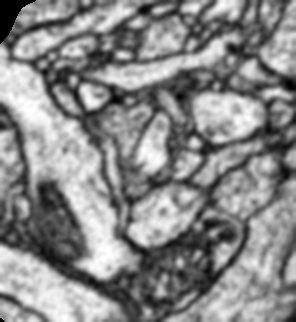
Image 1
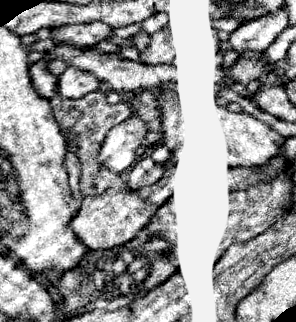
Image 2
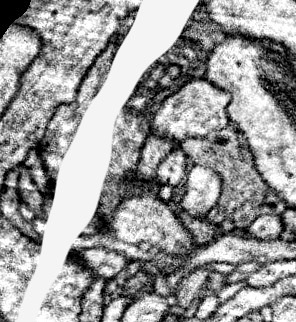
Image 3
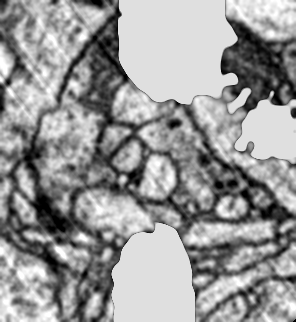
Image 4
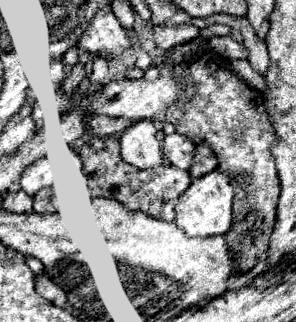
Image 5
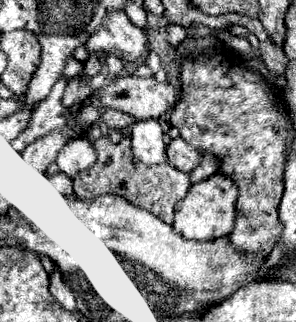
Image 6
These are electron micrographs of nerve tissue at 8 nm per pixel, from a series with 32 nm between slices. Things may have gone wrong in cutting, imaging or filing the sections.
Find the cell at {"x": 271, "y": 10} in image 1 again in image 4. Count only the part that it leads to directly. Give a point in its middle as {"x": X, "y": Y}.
{"x": 67, "y": 296}

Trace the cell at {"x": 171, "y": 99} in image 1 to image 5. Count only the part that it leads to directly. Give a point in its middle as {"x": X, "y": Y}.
{"x": 100, "y": 125}

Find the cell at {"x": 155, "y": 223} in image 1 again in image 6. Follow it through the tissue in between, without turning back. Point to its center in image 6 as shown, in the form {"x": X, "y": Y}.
{"x": 208, "y": 212}

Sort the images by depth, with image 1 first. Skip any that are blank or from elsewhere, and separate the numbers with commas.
1, 2, 3, 4, 5, 6

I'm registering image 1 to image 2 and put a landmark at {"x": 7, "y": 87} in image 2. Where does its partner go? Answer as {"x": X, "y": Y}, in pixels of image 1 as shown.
{"x": 34, "y": 116}

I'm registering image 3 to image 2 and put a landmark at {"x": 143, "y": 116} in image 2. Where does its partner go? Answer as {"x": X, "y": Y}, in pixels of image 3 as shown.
{"x": 194, "y": 220}

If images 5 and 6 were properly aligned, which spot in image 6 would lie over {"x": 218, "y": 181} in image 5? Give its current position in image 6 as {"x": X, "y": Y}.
{"x": 220, "y": 182}

